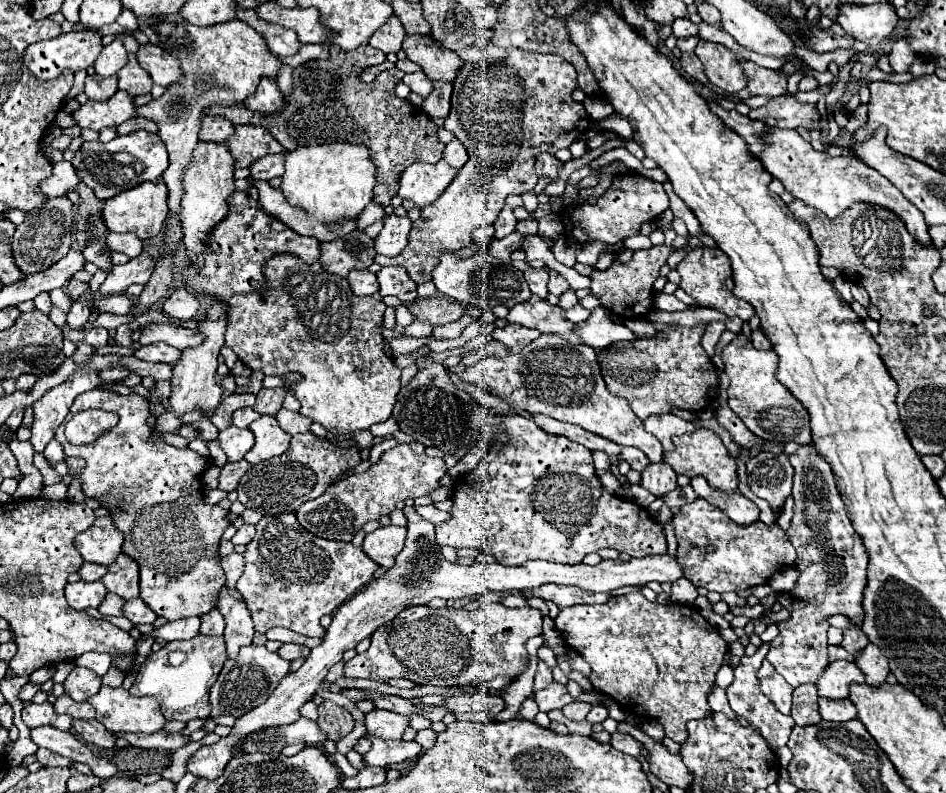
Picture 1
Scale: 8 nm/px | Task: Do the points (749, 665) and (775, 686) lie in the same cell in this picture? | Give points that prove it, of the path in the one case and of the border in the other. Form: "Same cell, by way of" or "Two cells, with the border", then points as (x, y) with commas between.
Two cells, with the border (760, 681), (759, 686), (766, 699), (769, 699), (781, 714), (791, 715)

